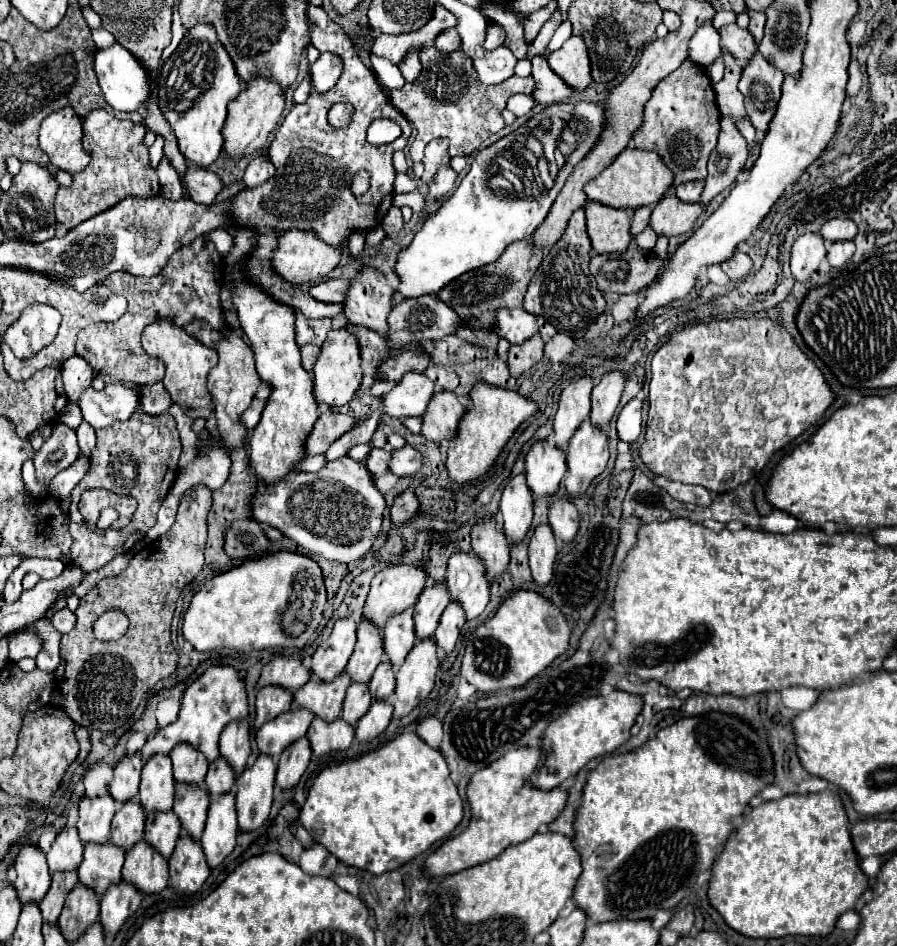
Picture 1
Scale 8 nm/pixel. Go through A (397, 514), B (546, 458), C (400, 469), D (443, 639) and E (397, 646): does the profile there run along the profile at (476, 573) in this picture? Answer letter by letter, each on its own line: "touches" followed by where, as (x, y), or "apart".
A: apart
B: apart
C: apart
D: touches (463, 609)
E: apart

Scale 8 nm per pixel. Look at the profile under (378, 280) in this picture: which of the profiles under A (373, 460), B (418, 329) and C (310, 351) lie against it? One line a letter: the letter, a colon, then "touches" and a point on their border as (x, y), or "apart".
A: apart
B: touches (386, 321)
C: apart

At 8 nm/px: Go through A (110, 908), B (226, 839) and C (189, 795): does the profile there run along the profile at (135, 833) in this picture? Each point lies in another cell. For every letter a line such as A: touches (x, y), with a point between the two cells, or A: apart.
A: apart
B: apart
C: apart

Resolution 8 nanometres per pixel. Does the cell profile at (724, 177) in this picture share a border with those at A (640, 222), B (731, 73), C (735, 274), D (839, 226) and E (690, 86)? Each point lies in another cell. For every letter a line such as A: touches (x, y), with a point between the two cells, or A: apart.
A: apart
B: touches (729, 116)
C: apart
D: apart
E: touches (714, 147)

